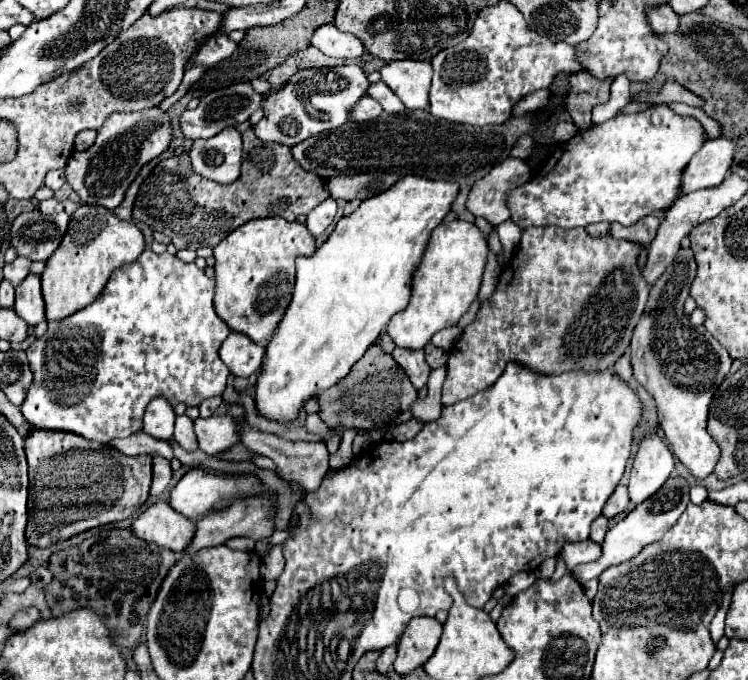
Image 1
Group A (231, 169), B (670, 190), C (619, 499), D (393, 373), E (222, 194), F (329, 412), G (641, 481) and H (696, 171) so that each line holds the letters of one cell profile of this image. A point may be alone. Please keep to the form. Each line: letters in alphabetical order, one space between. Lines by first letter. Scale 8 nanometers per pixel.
A
B
C
D F
E
G
H

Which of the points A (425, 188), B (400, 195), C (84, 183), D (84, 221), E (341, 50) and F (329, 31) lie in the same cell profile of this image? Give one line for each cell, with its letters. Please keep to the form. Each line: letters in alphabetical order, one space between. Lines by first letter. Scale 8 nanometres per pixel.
A B
C
D
E F

